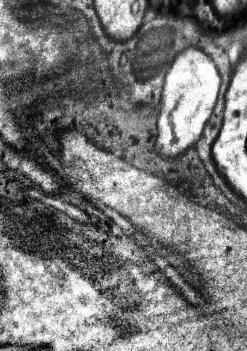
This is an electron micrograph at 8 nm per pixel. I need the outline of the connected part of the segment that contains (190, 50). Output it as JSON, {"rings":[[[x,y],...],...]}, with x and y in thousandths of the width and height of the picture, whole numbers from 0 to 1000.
{"rings":[[[757,131],[700,165],[668,211],[652,319],[636,342],[636,365],[644,365],[636,427],[668,450],[709,450],[741,439],[765,416],[781,416],[806,399],[879,291],[887,245],[895,245],[895,217],[879,205],[879,188],[814,137]]]}

